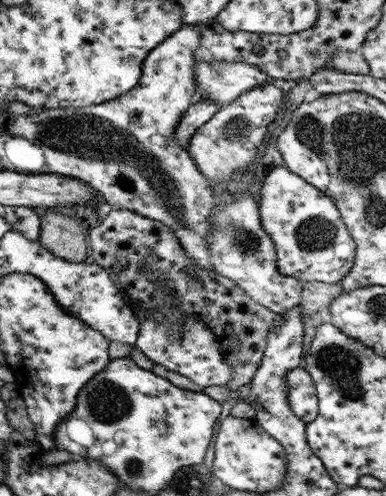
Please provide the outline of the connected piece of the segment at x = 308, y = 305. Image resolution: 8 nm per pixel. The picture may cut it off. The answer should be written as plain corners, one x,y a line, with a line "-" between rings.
303,282
300,305
302,319
306,321
310,315
319,313
322,309
328,309
330,303
342,292
341,283

